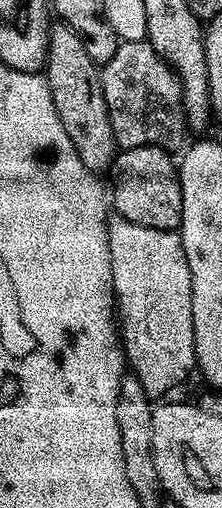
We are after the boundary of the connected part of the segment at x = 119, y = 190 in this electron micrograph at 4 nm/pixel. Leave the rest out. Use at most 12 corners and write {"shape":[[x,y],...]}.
{"shape":[[164,147],[118,150],[111,207],[135,225],[177,231],[178,164]]}

